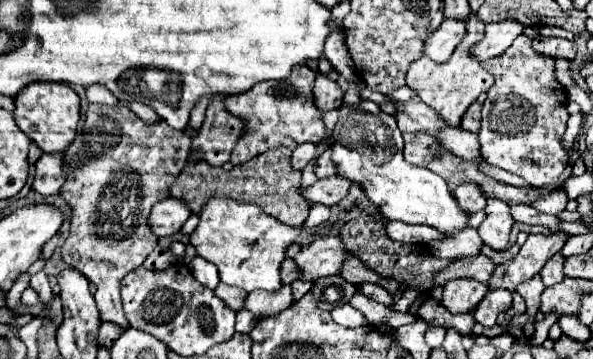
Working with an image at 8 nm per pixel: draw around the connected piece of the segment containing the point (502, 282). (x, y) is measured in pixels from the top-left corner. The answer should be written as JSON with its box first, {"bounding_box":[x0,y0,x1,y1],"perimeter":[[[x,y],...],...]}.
{"bounding_box":[489,232,565,292],"perimeter":[[[559,232],[551,234],[551,236],[529,234],[529,238],[521,246],[519,254],[513,260],[497,266],[497,270],[489,282],[489,288],[491,290],[505,288],[505,290],[513,292],[517,288],[517,284],[539,274],[541,268],[545,266],[545,262],[551,256],[555,256],[563,248],[563,244],[565,244],[565,240]]]}

